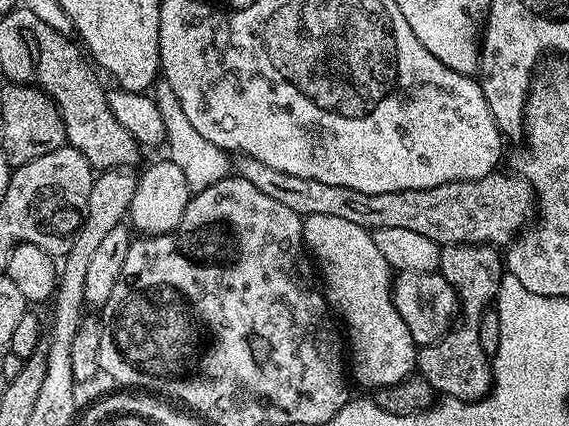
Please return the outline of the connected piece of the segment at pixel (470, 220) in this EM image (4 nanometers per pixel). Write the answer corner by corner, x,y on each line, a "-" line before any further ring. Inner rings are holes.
241,155
235,161
236,176
259,187
259,191
270,199
291,207
291,211
298,213
302,219
311,215
336,215
338,219
359,223
359,227
370,231
404,227
418,235
427,235
427,239
442,247
459,243
505,247
522,232
526,224
524,221
535,213
533,188
524,177
501,172
488,173
478,181
452,181
430,189
368,193
351,191
351,187
335,187
335,183
319,183
319,179
287,175
287,171
259,163
259,159
254,157

